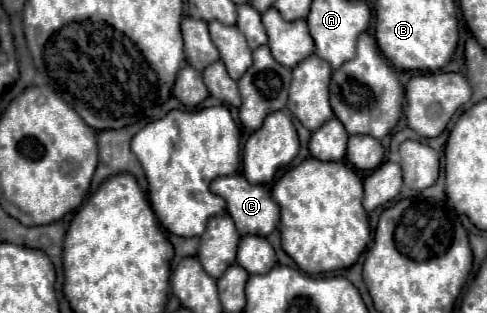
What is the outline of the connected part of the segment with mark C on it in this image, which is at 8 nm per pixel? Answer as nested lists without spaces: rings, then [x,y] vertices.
[[[228,175],[228,177],[216,177],[210,183],[210,191],[220,195],[226,201],[228,213],[236,223],[236,229],[240,235],[260,235],[266,237],[276,229],[276,223],[280,221],[280,209],[272,201],[272,195],[268,187],[264,185],[252,185],[244,179],[244,175]]]

